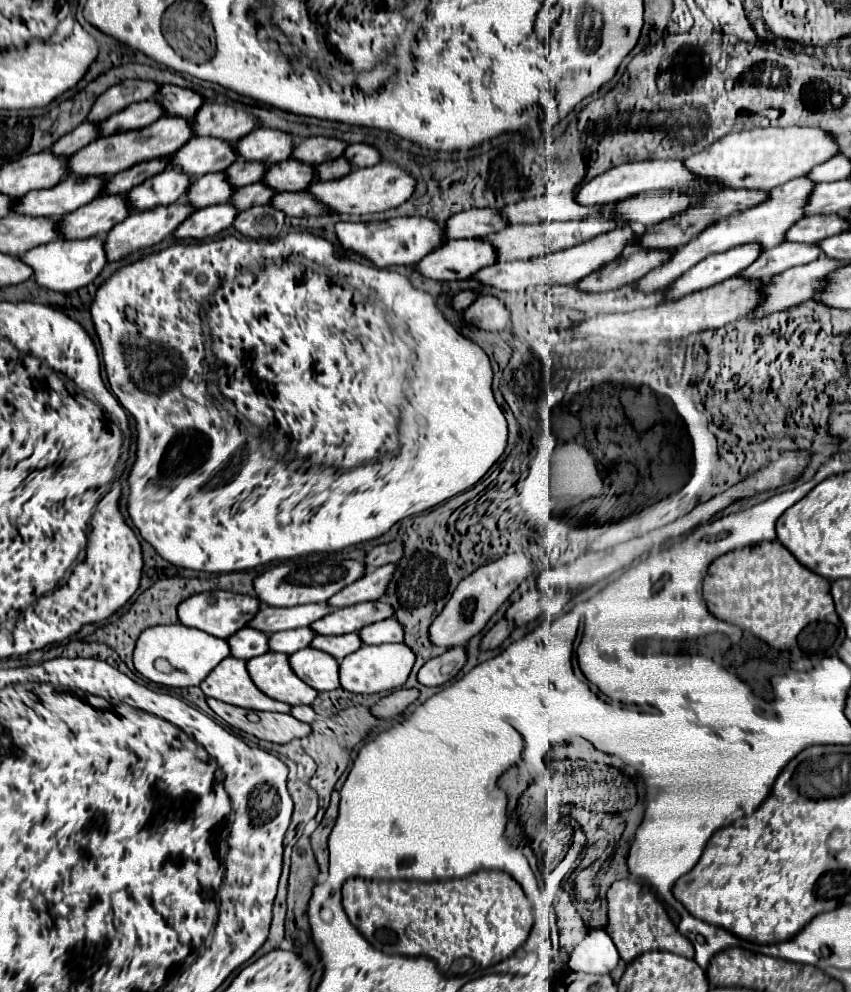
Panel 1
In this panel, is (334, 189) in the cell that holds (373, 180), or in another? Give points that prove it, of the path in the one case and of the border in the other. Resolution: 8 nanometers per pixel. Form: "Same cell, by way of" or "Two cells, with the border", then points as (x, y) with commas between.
Same cell, by way of (355, 191)

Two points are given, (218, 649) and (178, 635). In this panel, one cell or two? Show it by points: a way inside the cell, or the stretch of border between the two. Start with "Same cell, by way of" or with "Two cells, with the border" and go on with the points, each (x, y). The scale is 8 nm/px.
Same cell, by way of (197, 643)

